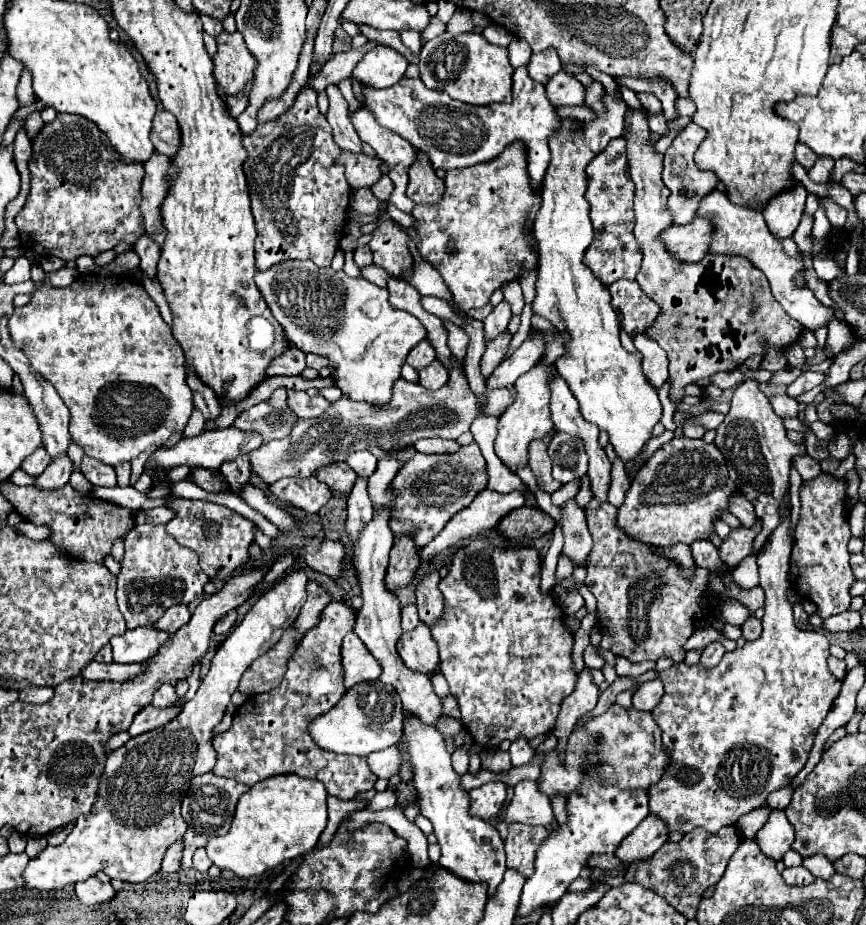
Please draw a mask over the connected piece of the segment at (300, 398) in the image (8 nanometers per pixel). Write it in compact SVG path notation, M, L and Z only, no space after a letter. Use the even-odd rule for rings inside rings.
M289 390L287 392L287 400L289 400L289 406L293 408L293 412L301 418L317 418L325 412L325 408L329 408L329 400L325 400L323 396L307 396L305 392L295 392L295 390Z

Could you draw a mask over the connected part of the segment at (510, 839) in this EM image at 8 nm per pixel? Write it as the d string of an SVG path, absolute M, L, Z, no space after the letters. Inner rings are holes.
M513 822L509 826L509 836L505 840L507 868L515 868L529 878L533 874L535 852L545 840L545 836L549 836L549 830L543 826L525 826Z

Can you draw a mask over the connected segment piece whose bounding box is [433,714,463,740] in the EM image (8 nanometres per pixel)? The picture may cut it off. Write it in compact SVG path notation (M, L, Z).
M443 714L443 718L441 718L437 724L433 724L433 726L441 732L443 740L455 738L455 736L463 730L463 724L461 724L459 720L455 720L455 718L451 718L451 716L447 716L447 714Z

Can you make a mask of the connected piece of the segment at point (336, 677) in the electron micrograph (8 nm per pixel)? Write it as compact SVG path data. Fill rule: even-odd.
M331 602L325 608L319 624L305 634L295 654L289 658L283 682L269 692L251 696L243 706L238 707L231 727L213 738L213 746L217 748L217 764L213 772L217 776L253 786L259 780L295 772L303 778L323 782L327 792L341 800L353 800L357 792L367 792L373 788L377 776L371 772L365 758L325 752L311 740L307 732L307 724L331 710L345 694L339 652L341 640L353 628L353 624L355 612L343 602Z

